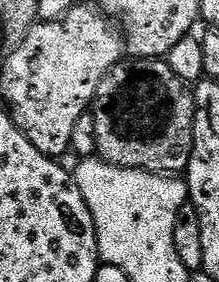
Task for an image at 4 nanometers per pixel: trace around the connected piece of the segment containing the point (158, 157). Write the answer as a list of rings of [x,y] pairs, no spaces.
[[[131,58],[113,67],[104,77],[104,81],[100,81],[92,104],[92,114],[96,121],[97,154],[105,163],[141,171],[185,172],[194,144],[194,91],[191,84],[172,73],[165,58]]]

